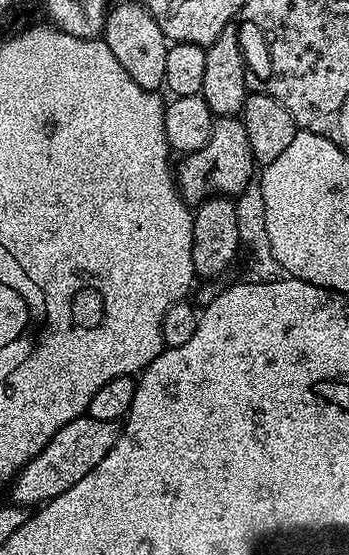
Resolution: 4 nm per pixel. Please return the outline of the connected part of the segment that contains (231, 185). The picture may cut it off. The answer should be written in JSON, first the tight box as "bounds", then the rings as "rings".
{"bounds":[175,116,252,203],"rings":[[[239,116],[216,117],[212,123],[212,134],[208,142],[198,151],[187,154],[184,161],[175,166],[176,188],[180,196],[189,203],[206,201],[210,197],[235,198],[248,185],[252,177],[252,152],[250,139],[246,139],[246,127]]]}

